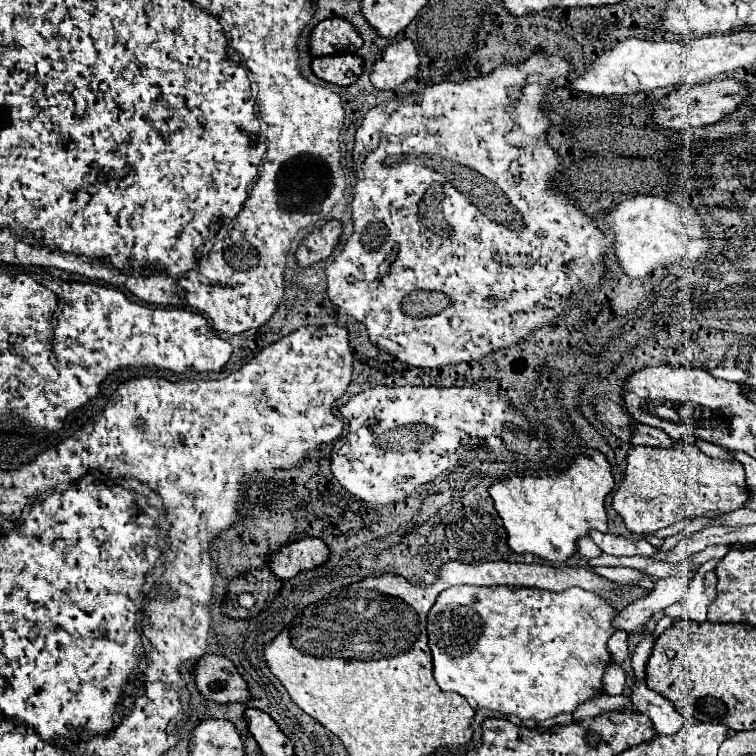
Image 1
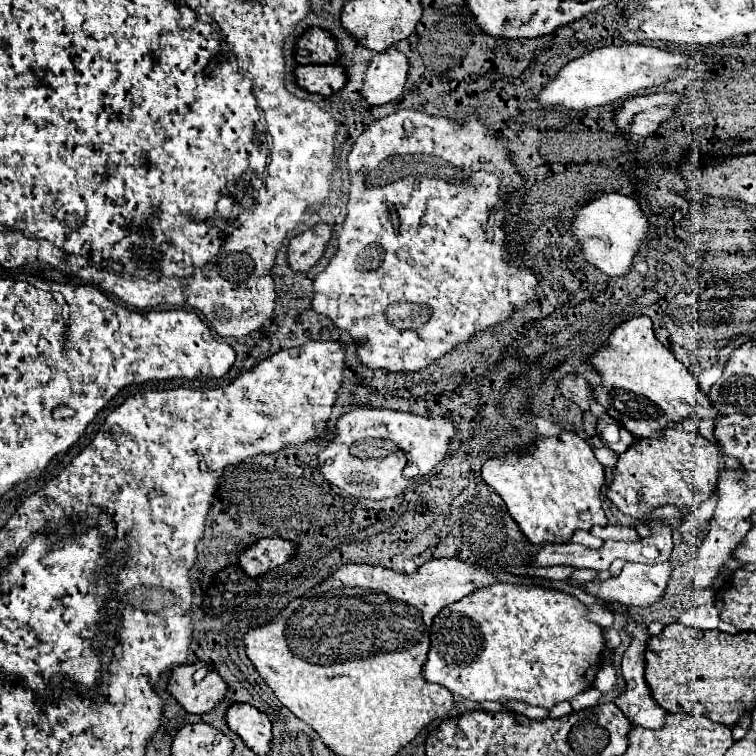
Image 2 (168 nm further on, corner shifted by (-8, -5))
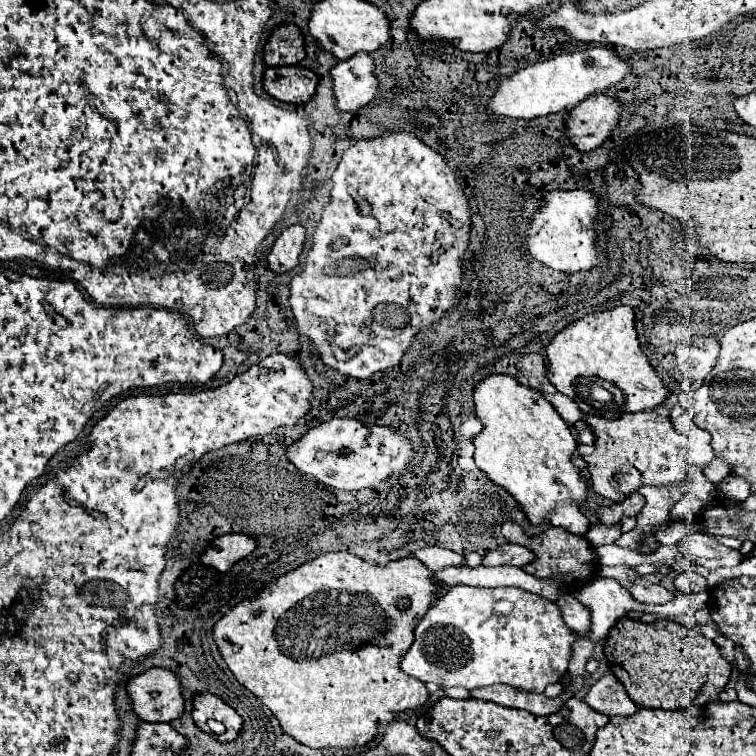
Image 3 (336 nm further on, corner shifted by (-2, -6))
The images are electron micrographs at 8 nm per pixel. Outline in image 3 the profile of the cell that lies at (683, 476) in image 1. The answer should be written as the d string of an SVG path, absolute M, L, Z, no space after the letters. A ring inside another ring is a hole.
M642 411L628 413L614 421L594 415L584 415L584 419L596 435L594 453L584 457L596 495L618 503L636 493L642 485L674 487L686 481L688 463L680 451L680 433L668 417L660 417L656 411Z

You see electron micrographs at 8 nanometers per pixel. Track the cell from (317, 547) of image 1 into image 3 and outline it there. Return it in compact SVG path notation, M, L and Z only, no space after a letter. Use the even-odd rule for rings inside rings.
M230 533L218 537L202 555L202 561L218 571L230 571L238 559L244 559L258 547L258 541L248 535Z

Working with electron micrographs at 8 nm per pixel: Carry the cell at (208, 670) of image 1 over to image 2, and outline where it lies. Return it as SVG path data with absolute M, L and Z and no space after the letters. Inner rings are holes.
M204 662L176 666L170 672L166 692L188 712L204 714L226 694L226 682Z

